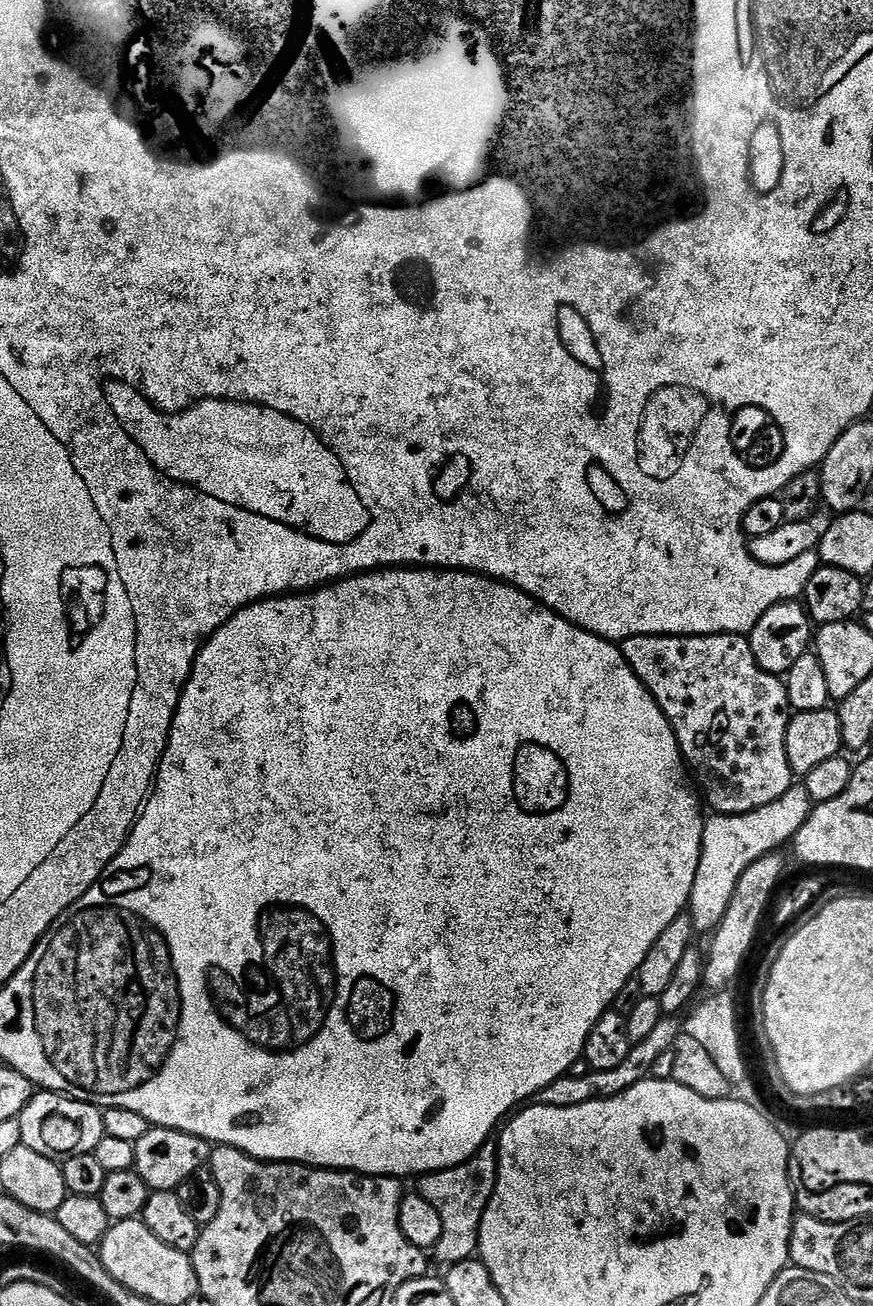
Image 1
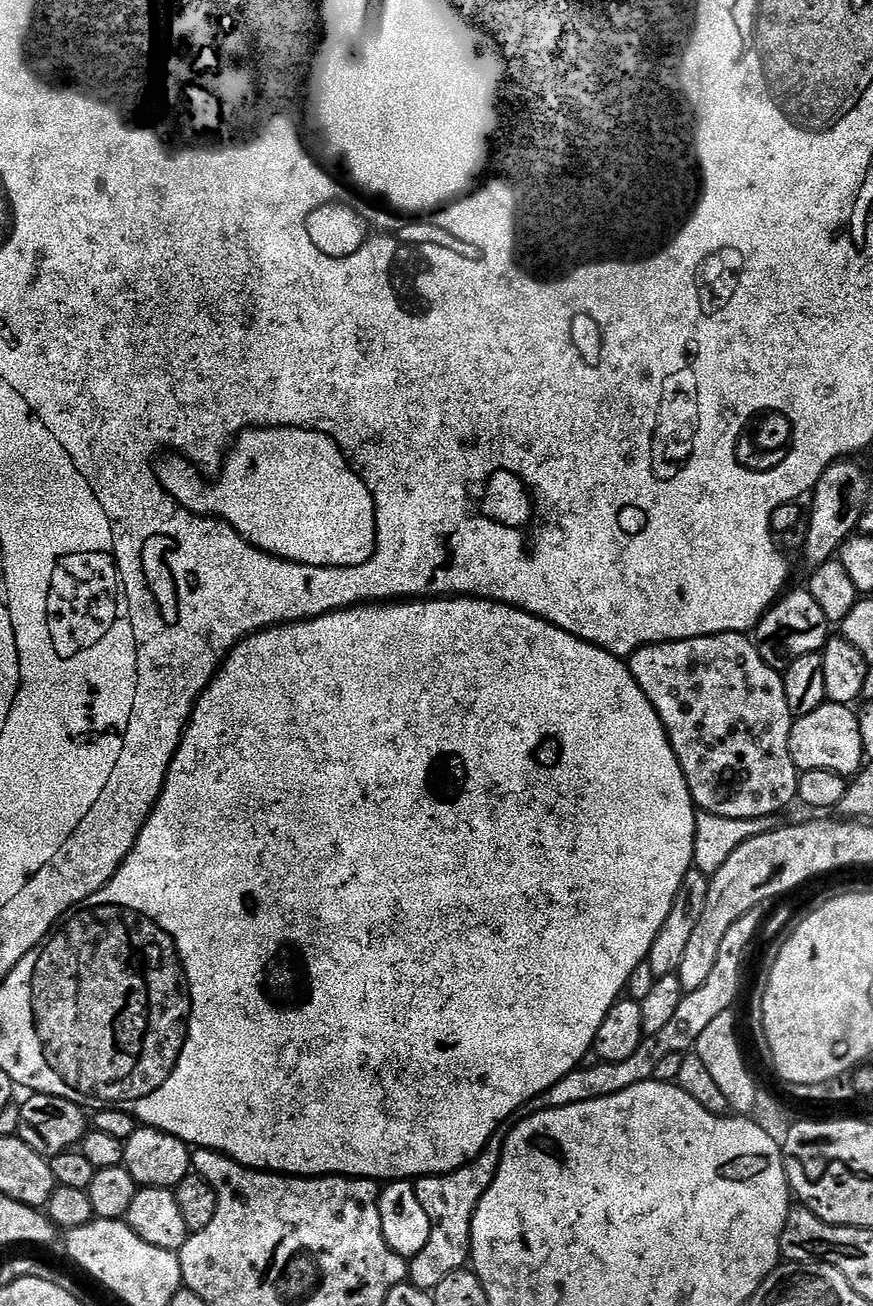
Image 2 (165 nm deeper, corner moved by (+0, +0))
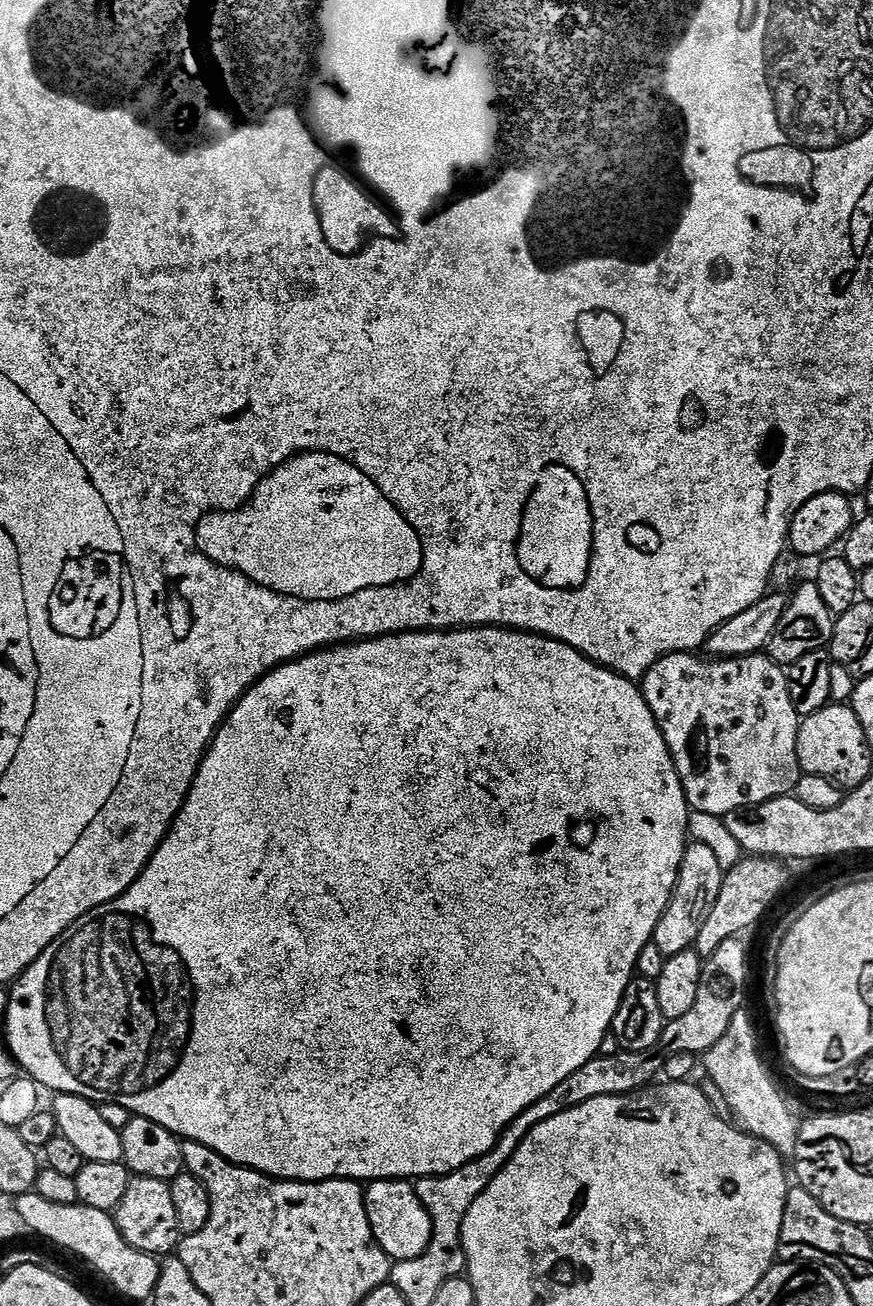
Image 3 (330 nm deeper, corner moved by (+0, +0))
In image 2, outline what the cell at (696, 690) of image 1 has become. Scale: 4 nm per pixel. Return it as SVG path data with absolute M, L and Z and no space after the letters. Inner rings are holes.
M719 632L713 636L695 636L689 640L667 640L664 644L647 644L642 646L631 656L627 657L626 663L628 669L634 674L634 678L638 682L638 686L642 686L642 694L646 694L646 698L650 698L650 702L654 706L654 710L660 715L660 721L664 724L664 729L668 731L668 741L672 744L674 754L678 758L678 762L684 771L684 777L688 783L688 789L692 795L692 802L697 809L702 812L709 812L710 814L718 814L722 818L738 818L739 820L762 820L765 818L775 817L775 812L780 812L788 803L793 803L796 800L796 782L798 779L798 770L794 766L794 762L790 758L790 730L792 729L793 715L790 706L786 706L786 686L784 685L783 675L777 669L771 668L762 658L762 654L758 654L755 643L745 633L742 632Z

